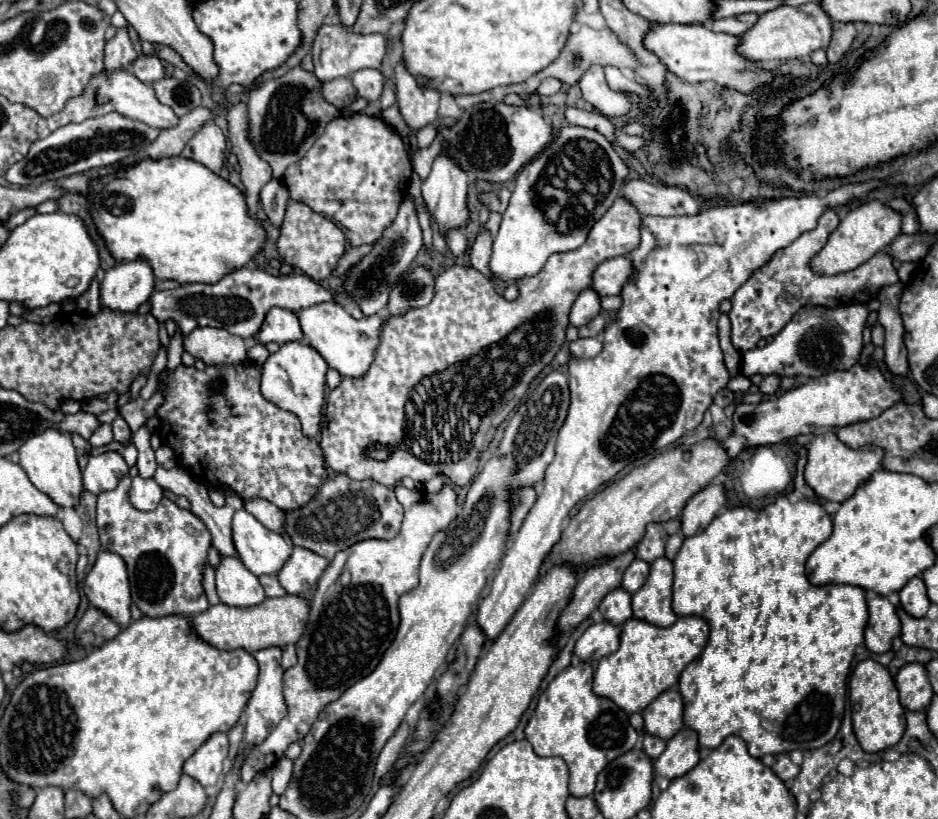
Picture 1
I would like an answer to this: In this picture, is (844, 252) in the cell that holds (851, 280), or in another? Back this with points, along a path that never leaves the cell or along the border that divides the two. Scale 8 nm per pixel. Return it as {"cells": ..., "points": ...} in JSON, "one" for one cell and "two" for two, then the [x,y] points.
{"cells":"two","points":[[822,274],[832,276],[852,271],[852,269],[860,267],[860,265],[863,265],[874,256]]}

